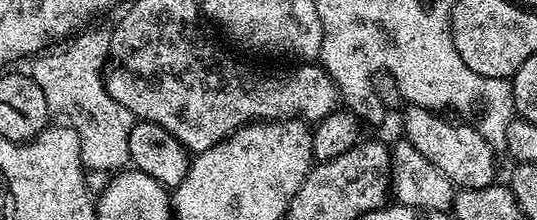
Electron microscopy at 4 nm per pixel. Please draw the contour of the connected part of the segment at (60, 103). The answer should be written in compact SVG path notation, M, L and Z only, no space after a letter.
M79 31L61 46L39 55L33 61L35 64L32 75L36 86L42 88L47 104L53 106L60 115L74 120L70 122L78 134L83 165L91 173L94 171L114 174L130 164L128 134L132 134L136 118L128 110L124 110L120 102L113 100L106 87L102 85L102 68L106 65L108 36L105 31L90 31Z

